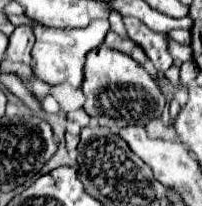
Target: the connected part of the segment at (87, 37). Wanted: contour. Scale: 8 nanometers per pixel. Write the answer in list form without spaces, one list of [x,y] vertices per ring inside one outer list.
[[[94,20],[86,28],[74,28],[74,30],[58,30],[58,28],[38,28],[38,40],[32,50],[32,60],[34,60],[34,74],[50,84],[70,84],[74,88],[80,88],[84,82],[84,60],[86,54],[94,48],[98,48],[104,42],[104,36],[108,32],[108,20]]]

